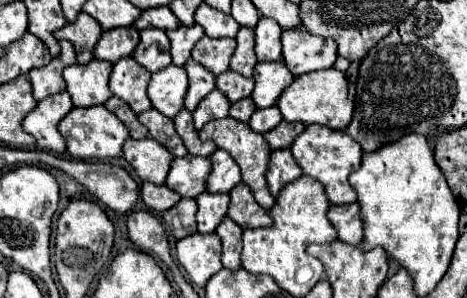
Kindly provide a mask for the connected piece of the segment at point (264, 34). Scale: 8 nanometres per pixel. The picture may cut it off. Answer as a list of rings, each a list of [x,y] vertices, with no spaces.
[[[260,18],[258,26],[254,28],[256,38],[256,58],[258,62],[276,62],[282,58],[282,44],[280,44],[282,28],[276,20]]]

